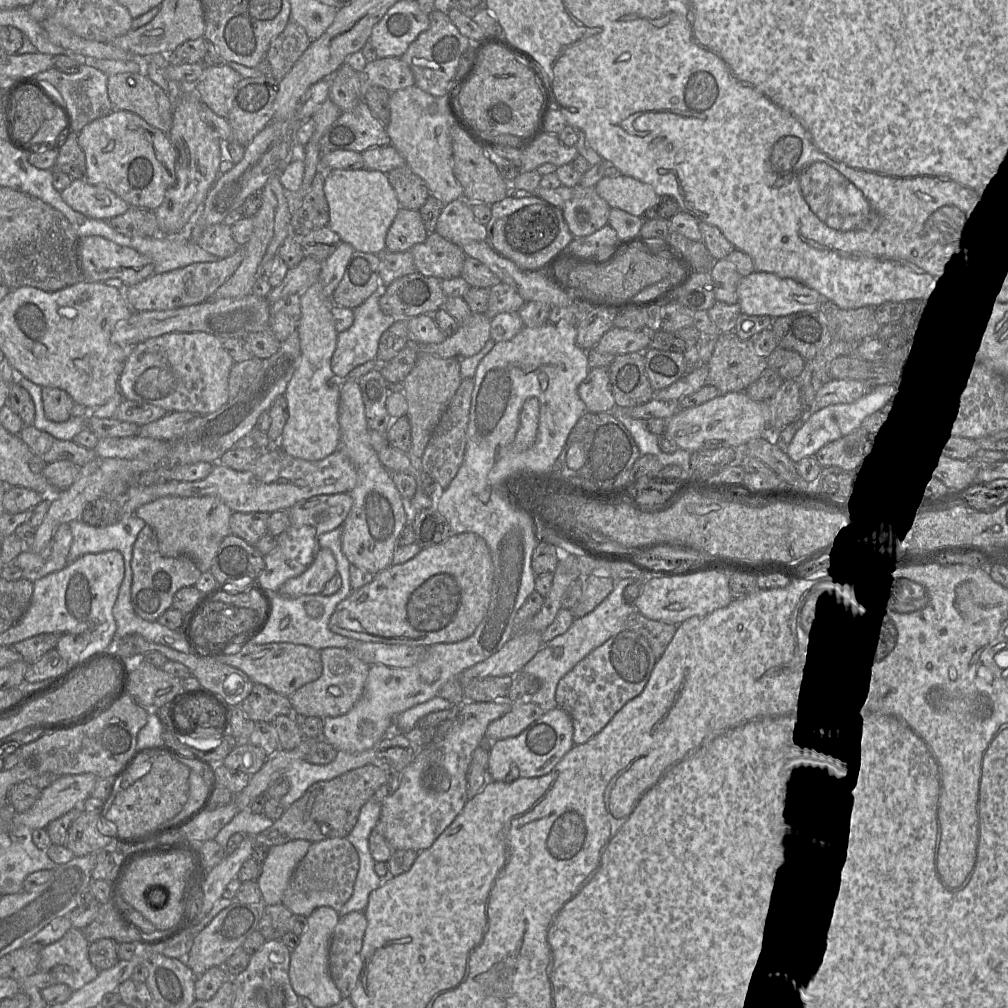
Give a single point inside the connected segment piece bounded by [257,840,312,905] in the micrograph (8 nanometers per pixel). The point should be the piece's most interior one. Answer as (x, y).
(276, 870)

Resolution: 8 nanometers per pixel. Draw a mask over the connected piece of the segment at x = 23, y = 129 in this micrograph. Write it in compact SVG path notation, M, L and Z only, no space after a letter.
M24 85L15 92L10 105L9 120L13 135L19 143L28 144L38 132L45 121L44 108L46 106L51 108L49 101L33 85Z

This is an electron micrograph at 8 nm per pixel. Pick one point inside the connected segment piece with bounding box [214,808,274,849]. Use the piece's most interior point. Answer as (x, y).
(245, 822)

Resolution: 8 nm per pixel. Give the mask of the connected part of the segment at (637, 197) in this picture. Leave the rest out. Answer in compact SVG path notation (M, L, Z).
M623 174L604 176L595 185L595 190L611 208L624 210L634 216L641 216L658 201L658 195L651 185Z

